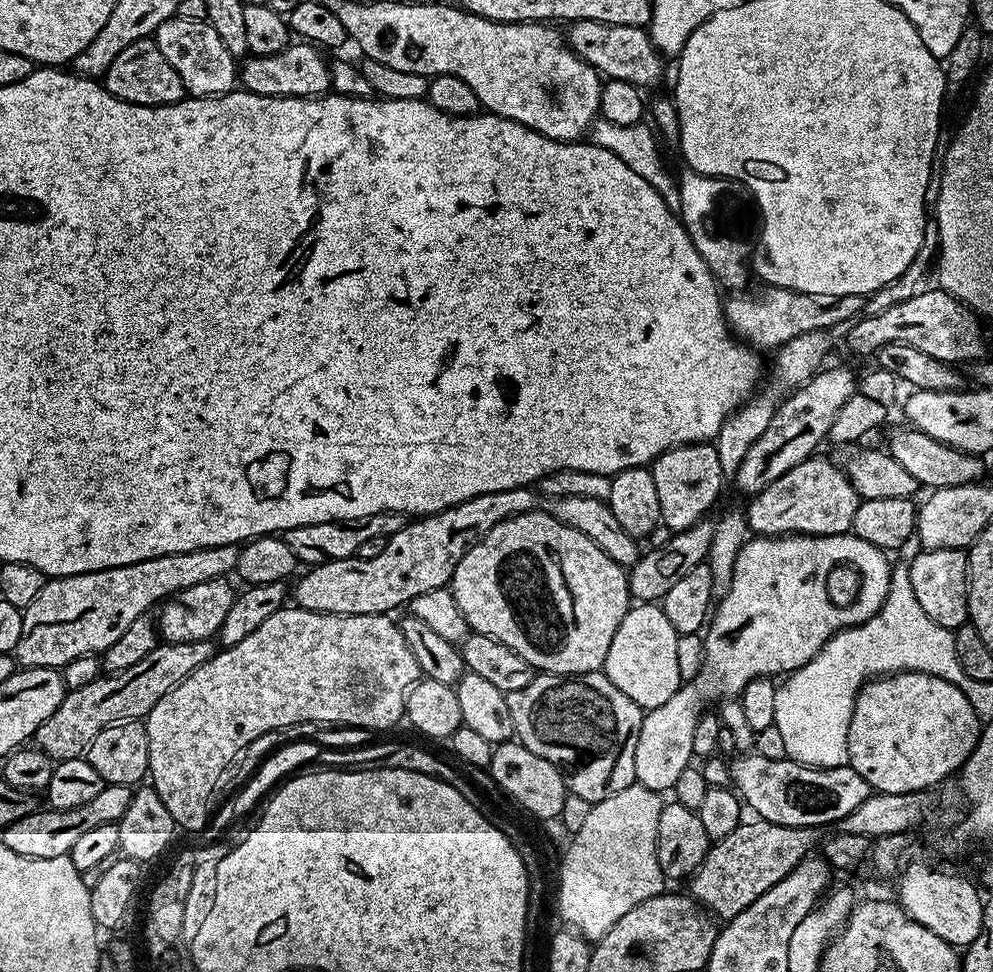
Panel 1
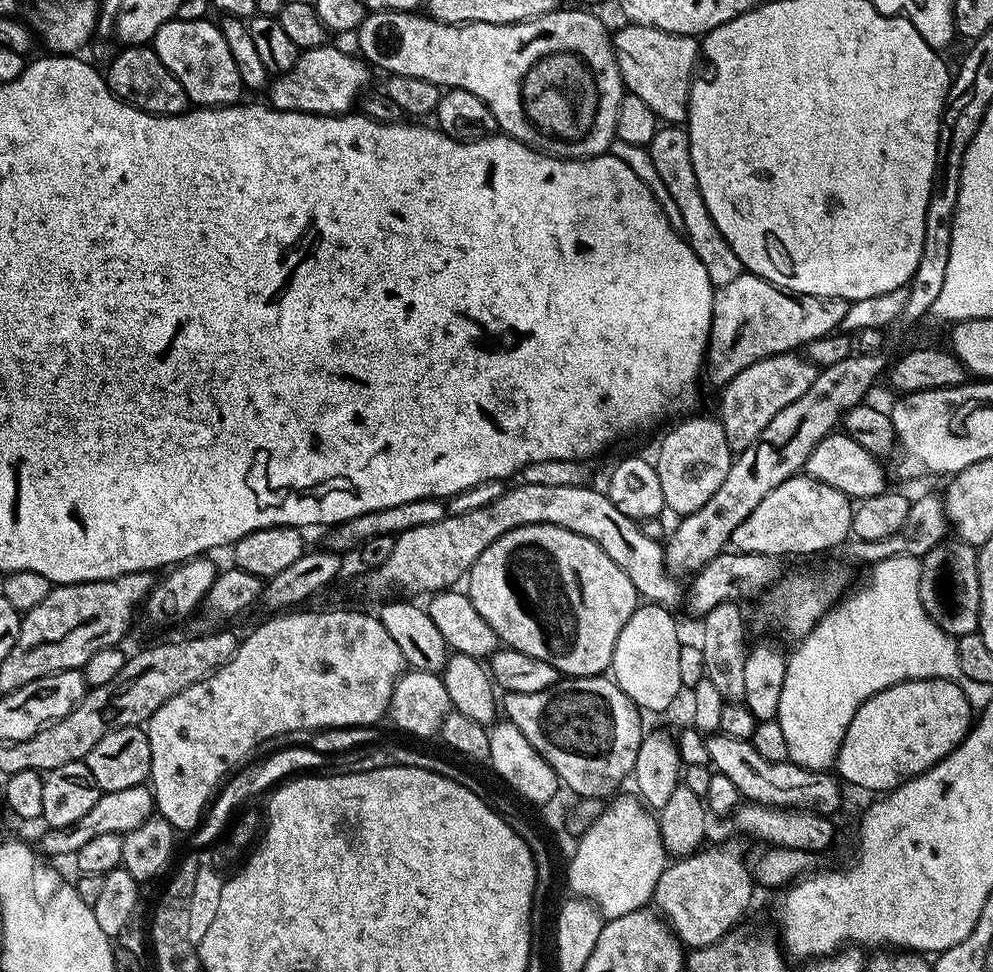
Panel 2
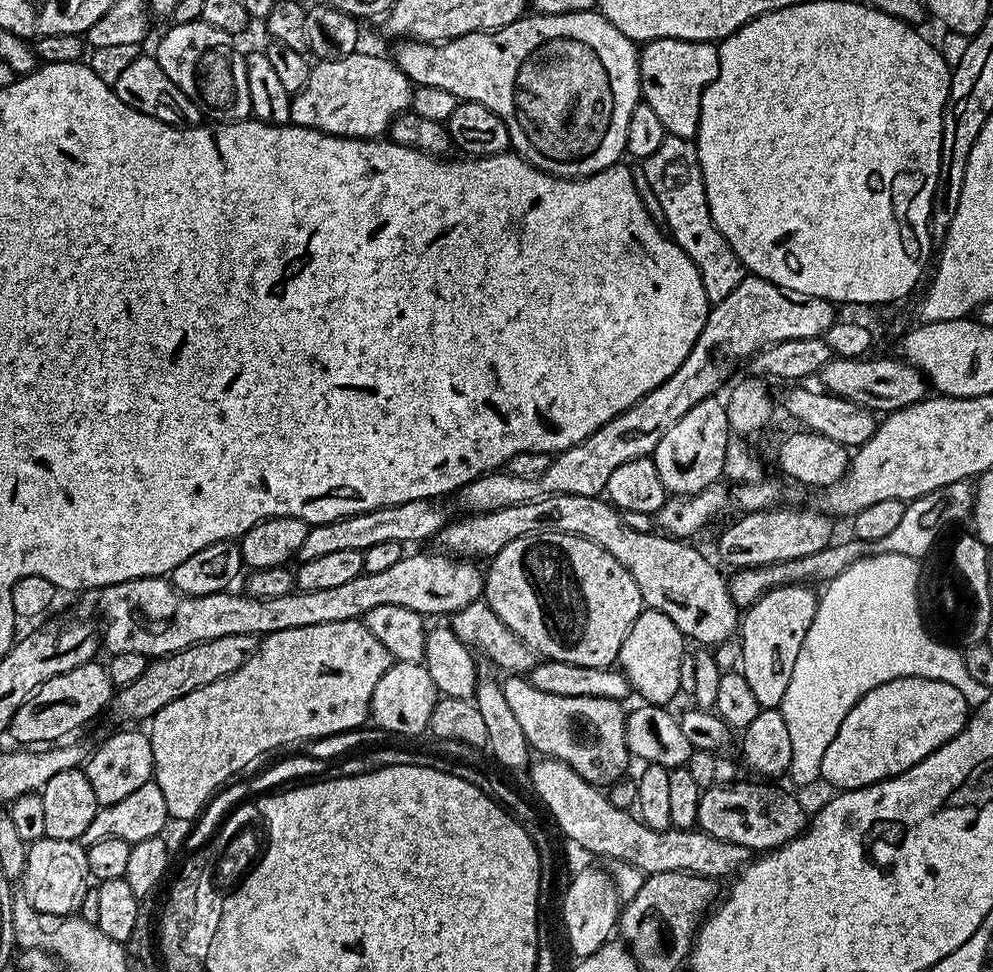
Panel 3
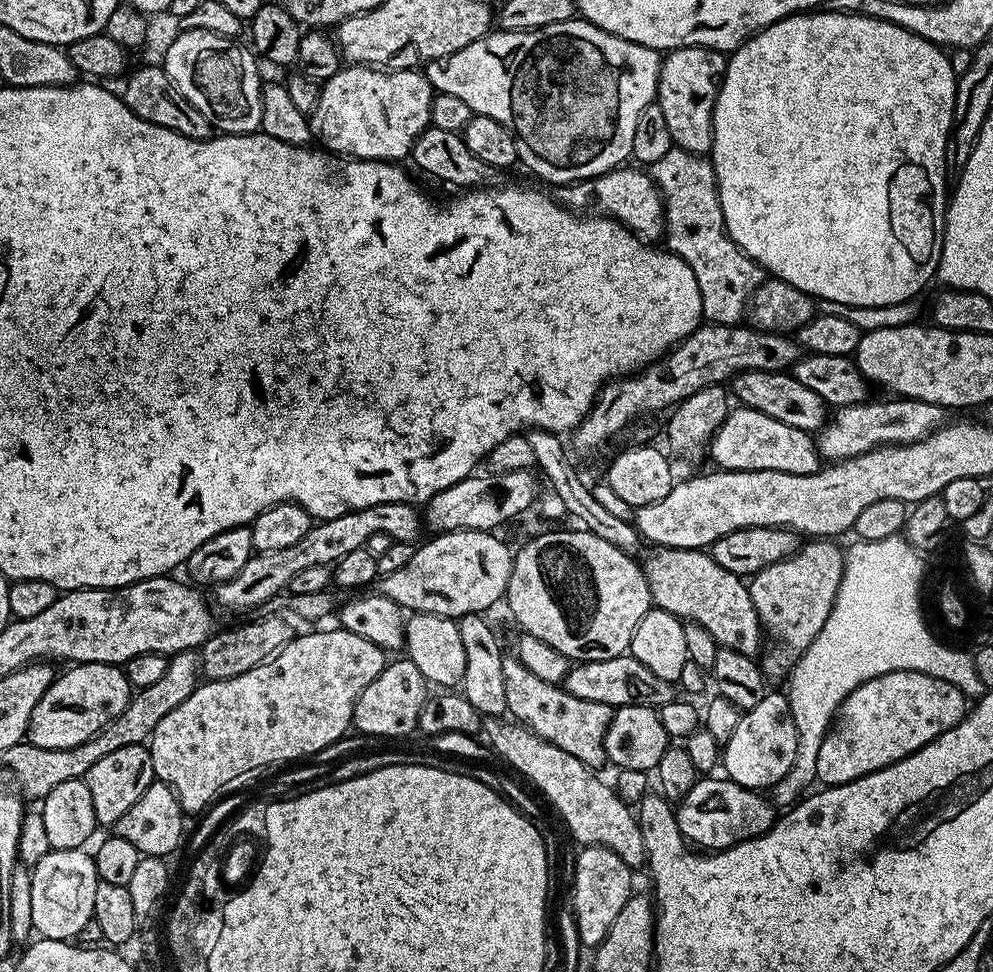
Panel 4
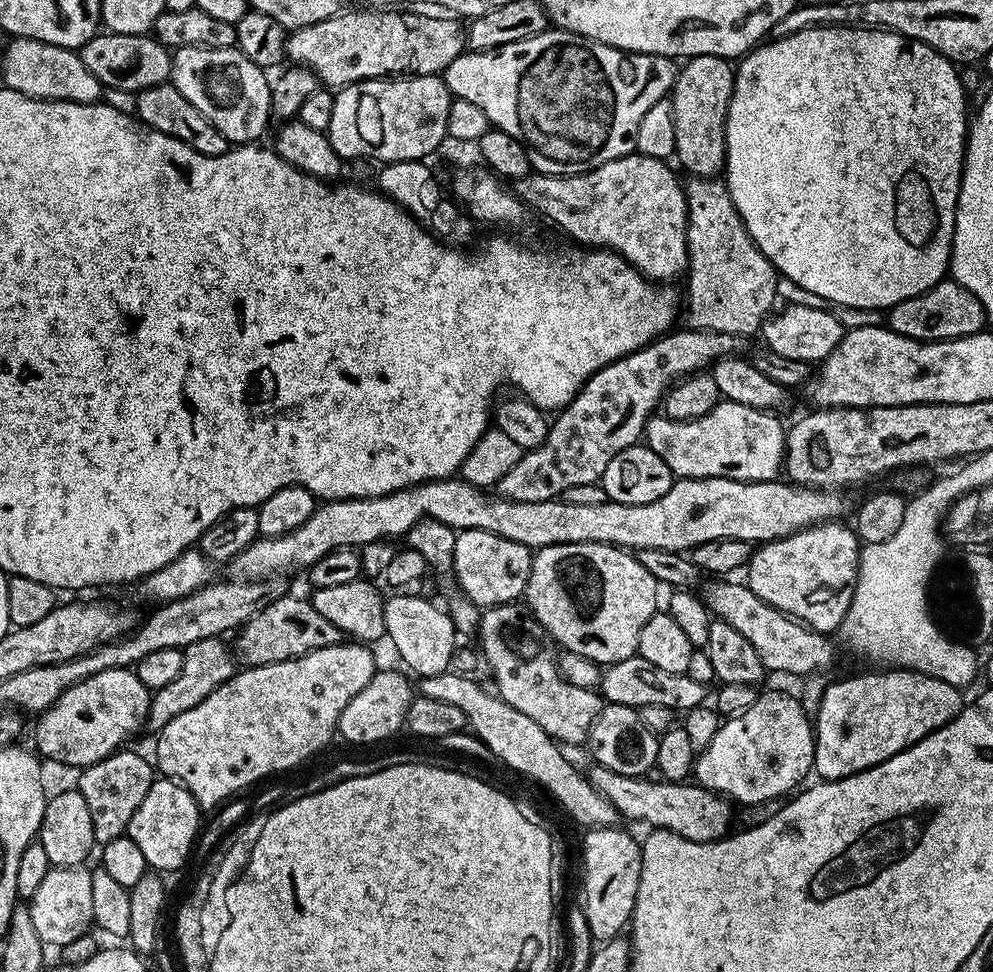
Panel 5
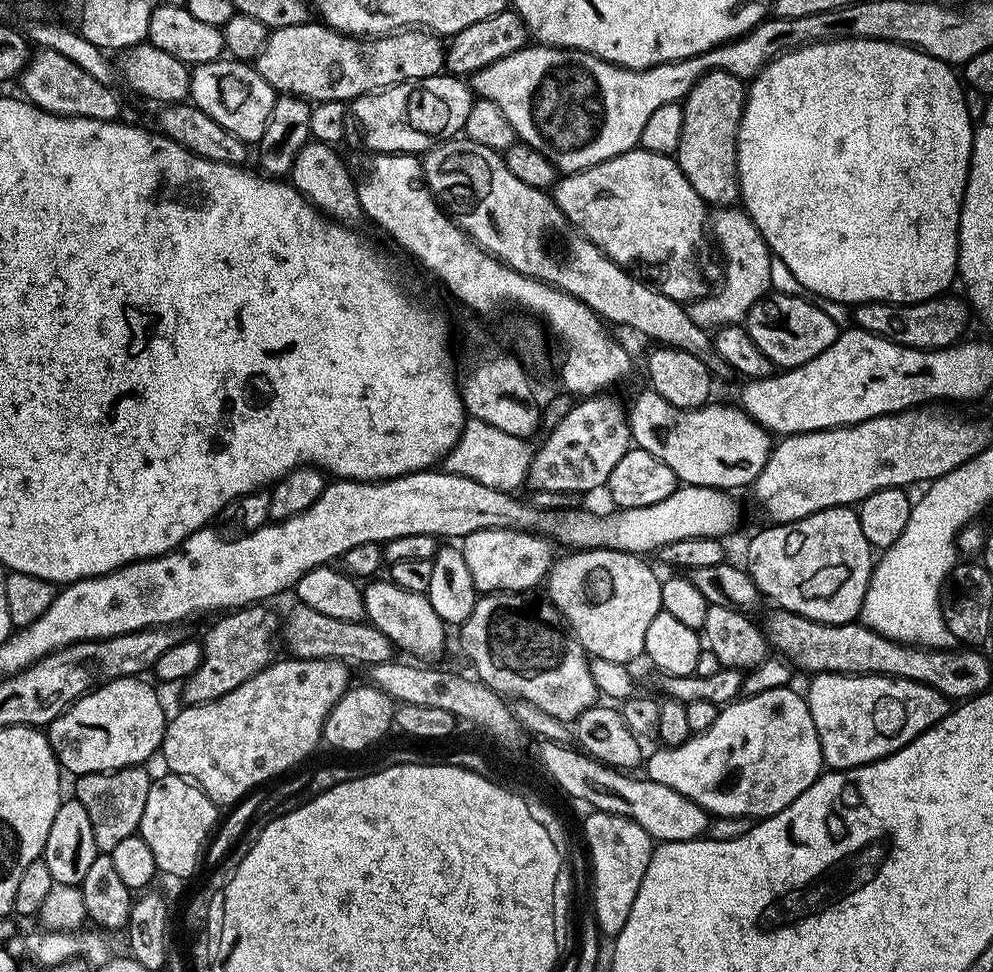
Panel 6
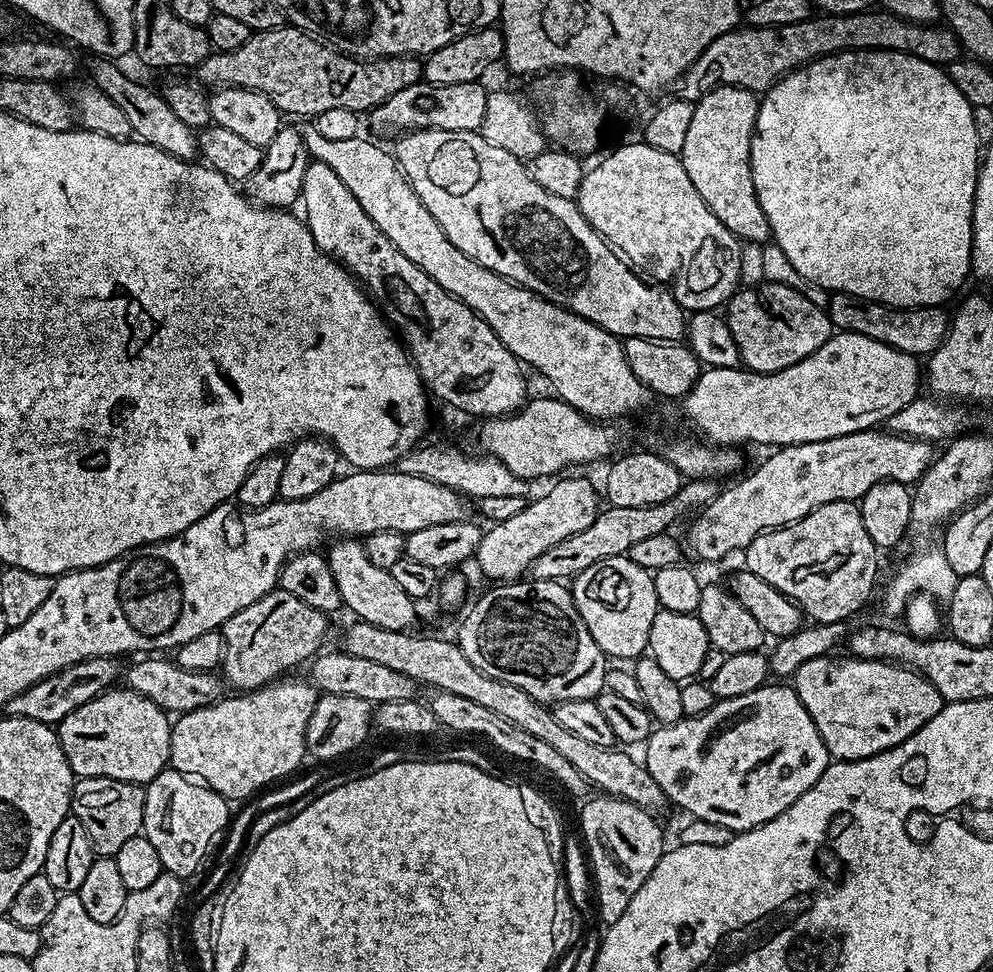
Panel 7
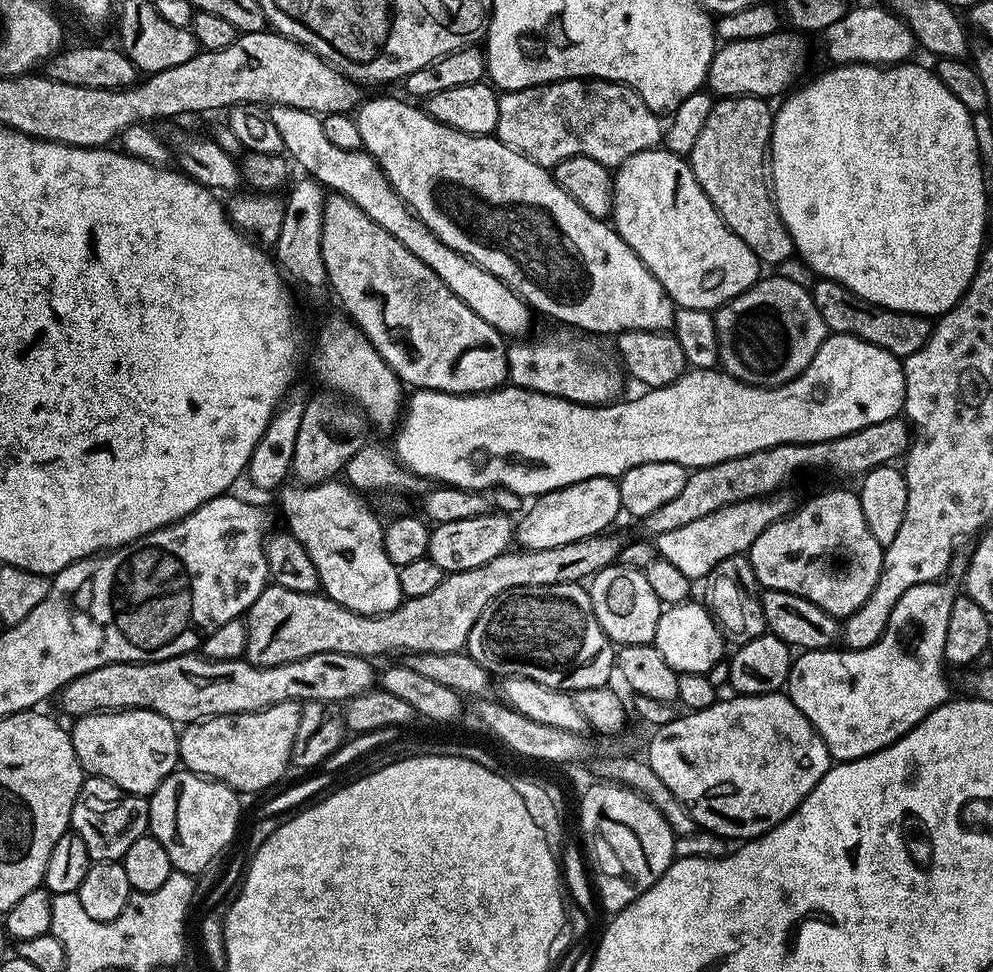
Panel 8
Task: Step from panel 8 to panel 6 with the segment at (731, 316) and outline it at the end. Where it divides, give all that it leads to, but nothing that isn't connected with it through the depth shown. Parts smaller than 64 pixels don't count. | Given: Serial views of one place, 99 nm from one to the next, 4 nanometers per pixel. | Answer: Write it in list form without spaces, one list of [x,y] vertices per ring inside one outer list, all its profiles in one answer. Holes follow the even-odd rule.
[[[775,292],[764,296],[749,310],[746,329],[755,346],[762,350],[762,354],[766,354],[768,361],[777,369],[797,368],[833,344],[838,335],[838,327],[832,321],[831,314],[811,304],[816,303],[811,299],[803,295],[787,296],[784,292]]]

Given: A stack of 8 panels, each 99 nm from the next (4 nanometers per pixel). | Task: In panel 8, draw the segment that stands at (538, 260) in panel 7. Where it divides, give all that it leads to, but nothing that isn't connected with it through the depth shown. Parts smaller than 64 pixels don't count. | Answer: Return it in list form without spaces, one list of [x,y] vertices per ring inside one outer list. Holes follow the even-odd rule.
[[[376,96],[373,100],[365,99],[355,109],[362,148],[376,159],[384,177],[407,202],[410,211],[439,240],[446,242],[446,246],[497,276],[539,315],[541,312],[552,320],[561,320],[564,323],[561,325],[569,329],[584,334],[619,334],[630,330],[662,332],[673,327],[678,308],[666,294],[662,282],[658,282],[642,258],[622,242],[615,227],[601,217],[586,214],[586,210],[558,186],[549,169],[510,150],[495,135],[471,136],[459,132],[429,116],[423,107],[415,108],[407,104],[412,102],[404,100]]]

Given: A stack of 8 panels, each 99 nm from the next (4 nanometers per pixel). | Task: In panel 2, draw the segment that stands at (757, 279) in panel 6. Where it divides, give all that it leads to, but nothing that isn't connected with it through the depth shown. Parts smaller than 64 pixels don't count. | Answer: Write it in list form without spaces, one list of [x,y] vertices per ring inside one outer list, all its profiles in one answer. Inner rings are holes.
[[[664,124],[657,127],[654,138],[648,144],[650,162],[654,162],[658,170],[658,178],[662,178],[662,186],[670,190],[670,198],[674,198],[679,213],[682,214],[683,235],[689,246],[698,254],[698,262],[706,266],[706,274],[710,277],[713,289],[727,286],[734,282],[742,271],[741,253],[730,241],[720,233],[718,226],[710,218],[710,210],[706,210],[706,202],[702,198],[702,190],[698,186],[698,178],[694,174],[694,162],[690,162],[690,138],[688,129],[675,124]]]

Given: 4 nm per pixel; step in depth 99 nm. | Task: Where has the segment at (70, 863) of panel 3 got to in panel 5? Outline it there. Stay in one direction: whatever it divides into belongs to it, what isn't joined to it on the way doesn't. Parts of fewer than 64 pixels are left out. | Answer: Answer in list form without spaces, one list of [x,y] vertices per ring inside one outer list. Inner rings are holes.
[[[53,868],[48,871],[38,890],[30,898],[29,908],[34,928],[41,941],[49,947],[61,948],[85,935],[93,925],[91,903],[91,871],[78,868]]]

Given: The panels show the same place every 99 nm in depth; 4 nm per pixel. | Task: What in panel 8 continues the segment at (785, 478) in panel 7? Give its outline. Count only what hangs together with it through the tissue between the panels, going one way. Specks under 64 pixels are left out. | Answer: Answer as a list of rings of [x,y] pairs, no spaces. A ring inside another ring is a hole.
[[[784,495],[759,496],[756,500],[722,506],[722,510],[714,510],[714,514],[706,514],[706,518],[698,518],[687,526],[678,526],[678,530],[666,530],[664,534],[658,534],[654,537],[654,543],[659,559],[678,566],[678,570],[682,570],[682,574],[686,574],[690,581],[699,582],[700,579],[703,581],[711,577],[718,562],[745,555],[754,542],[758,542],[758,534],[762,534],[762,530],[793,511],[794,503]]]

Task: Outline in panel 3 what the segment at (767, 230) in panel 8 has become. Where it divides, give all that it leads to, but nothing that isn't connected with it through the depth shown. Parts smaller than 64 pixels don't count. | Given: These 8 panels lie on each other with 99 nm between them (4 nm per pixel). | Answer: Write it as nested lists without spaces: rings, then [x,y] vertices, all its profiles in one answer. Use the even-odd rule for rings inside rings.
[[[658,38],[639,49],[640,95],[658,114],[665,133],[695,141],[702,114],[702,94],[718,78],[720,49],[711,40]]]

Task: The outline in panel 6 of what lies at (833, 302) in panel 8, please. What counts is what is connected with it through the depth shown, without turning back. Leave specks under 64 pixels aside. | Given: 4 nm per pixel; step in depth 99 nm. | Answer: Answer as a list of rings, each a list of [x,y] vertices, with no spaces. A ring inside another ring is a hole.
[[[941,294],[929,300],[916,300],[913,304],[887,304],[886,302],[866,302],[855,305],[855,327],[893,340],[907,348],[950,348],[961,339],[968,328],[970,304],[967,299]]]

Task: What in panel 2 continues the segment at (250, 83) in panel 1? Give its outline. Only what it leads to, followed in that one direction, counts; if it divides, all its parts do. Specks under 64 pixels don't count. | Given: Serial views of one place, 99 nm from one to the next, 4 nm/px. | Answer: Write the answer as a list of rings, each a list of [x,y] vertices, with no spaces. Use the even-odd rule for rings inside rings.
[[[331,43],[306,48],[290,70],[279,73],[266,89],[267,103],[283,112],[313,112],[319,116],[342,116],[353,111],[365,91],[370,68],[359,55],[351,56]]]

